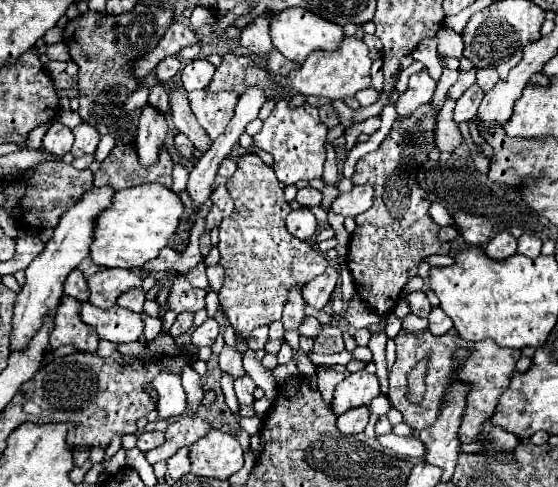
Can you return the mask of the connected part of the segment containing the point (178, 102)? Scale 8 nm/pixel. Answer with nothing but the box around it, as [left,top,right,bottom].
[166,86,211,151]

